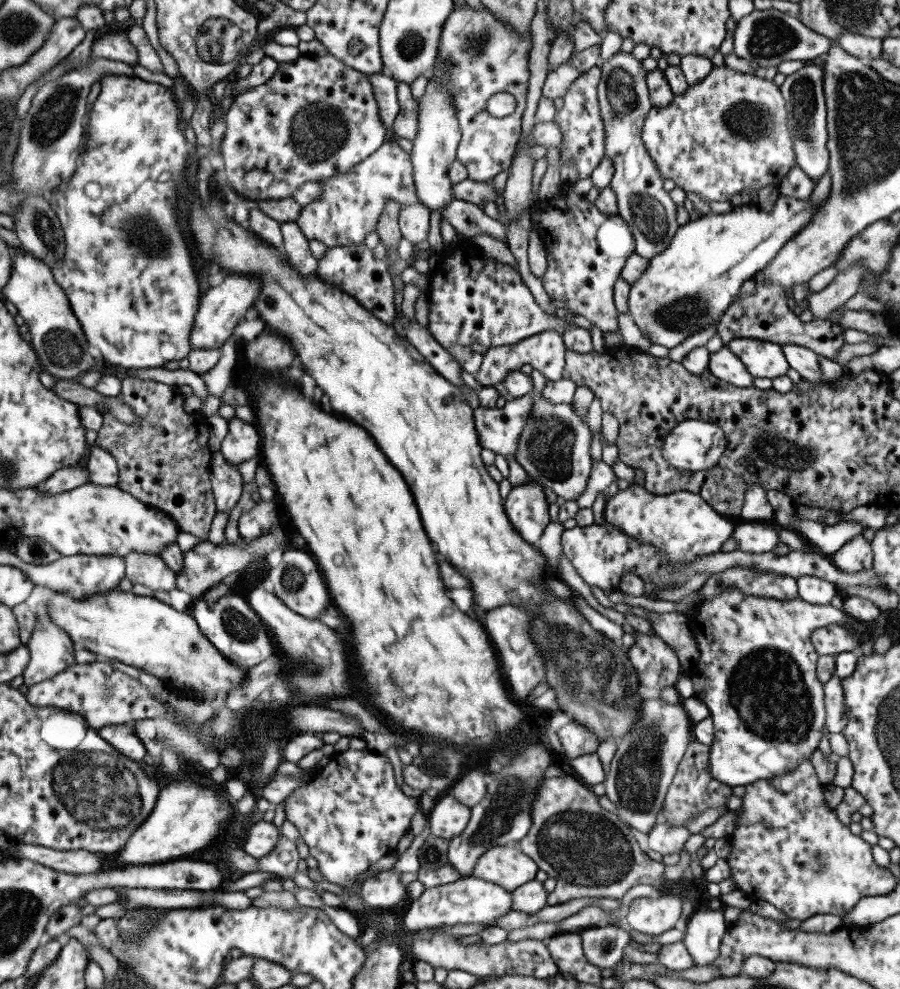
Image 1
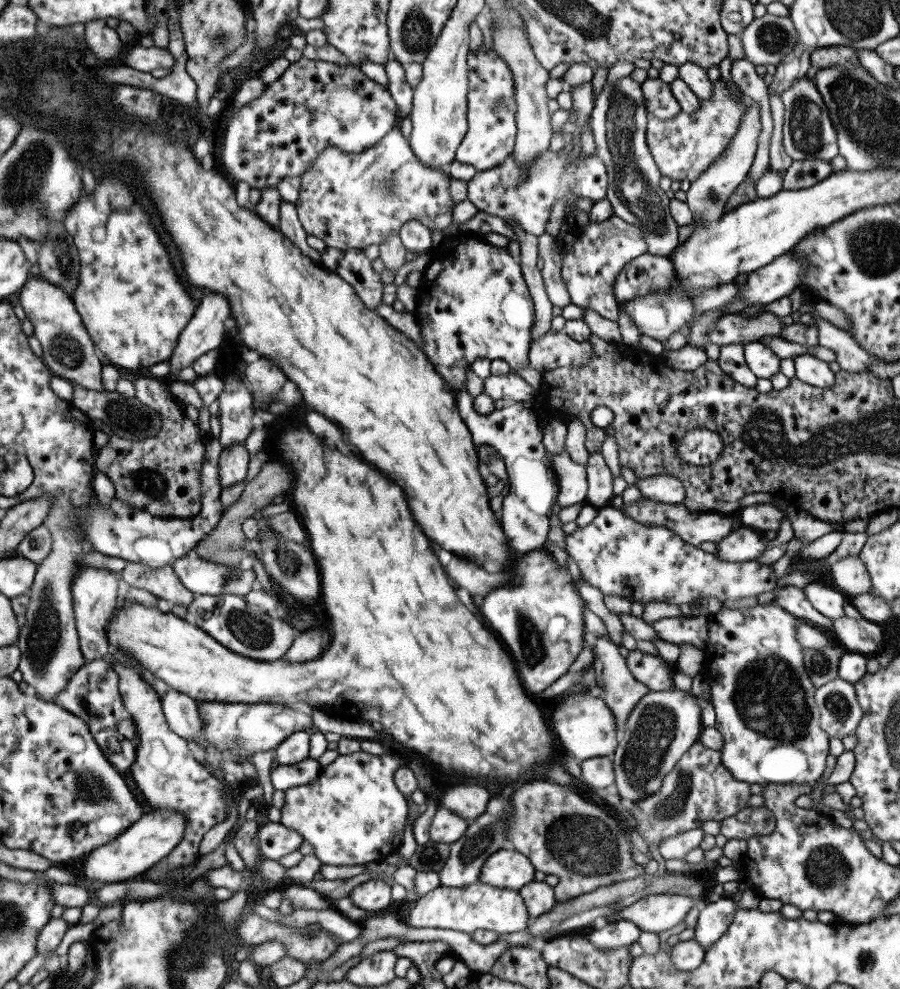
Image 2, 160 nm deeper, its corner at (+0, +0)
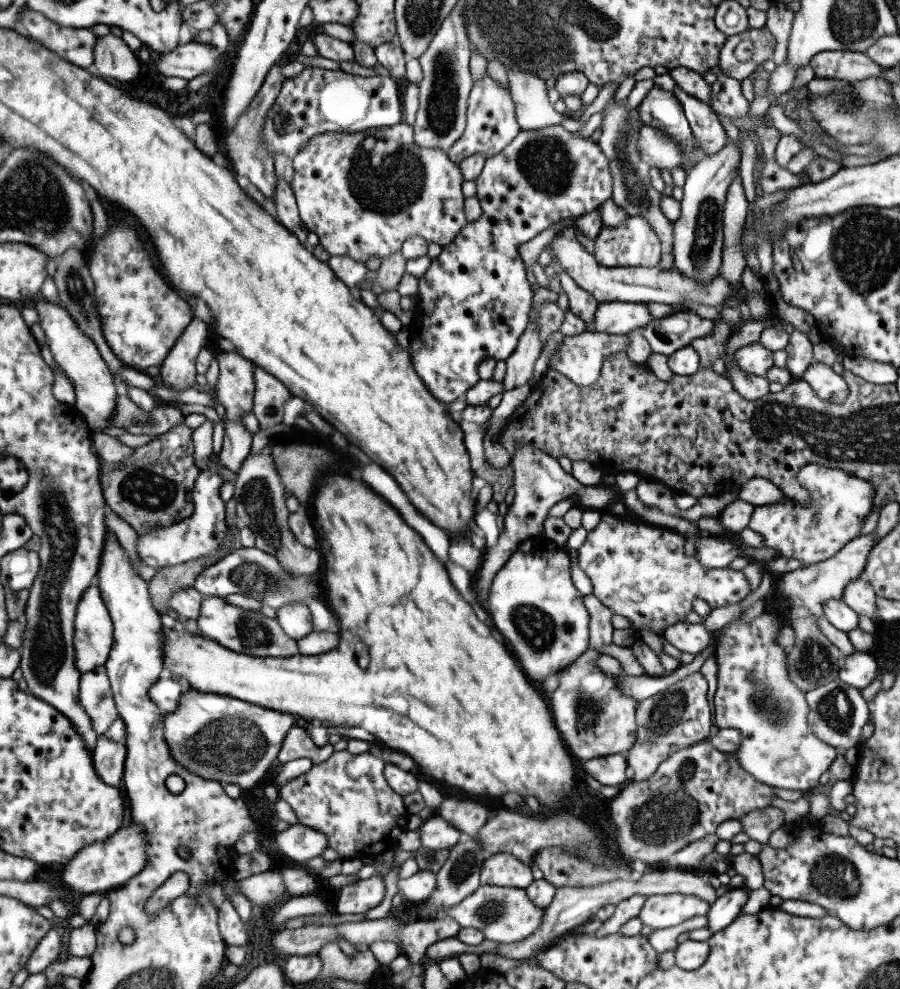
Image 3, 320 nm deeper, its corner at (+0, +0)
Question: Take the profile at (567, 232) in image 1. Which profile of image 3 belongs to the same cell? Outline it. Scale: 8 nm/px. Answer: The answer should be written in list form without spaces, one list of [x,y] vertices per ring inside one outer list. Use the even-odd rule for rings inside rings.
[[[641,216],[623,219],[615,228],[601,228],[593,239],[593,243],[591,258],[605,268],[627,266],[647,266],[647,268],[651,268],[651,266],[658,266],[660,254],[663,250],[657,236],[655,236],[655,232],[647,226],[647,222]]]

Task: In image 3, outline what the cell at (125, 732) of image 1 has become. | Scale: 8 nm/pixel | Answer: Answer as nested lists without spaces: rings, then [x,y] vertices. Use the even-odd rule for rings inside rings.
[[[105,735],[97,736],[91,761],[98,779],[107,786],[120,787],[125,761],[125,746],[123,742],[109,741]]]

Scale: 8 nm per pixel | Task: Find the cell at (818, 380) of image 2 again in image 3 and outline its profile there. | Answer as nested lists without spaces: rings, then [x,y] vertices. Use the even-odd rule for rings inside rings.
[[[811,363],[797,380],[806,382],[821,400],[839,404],[848,395],[848,386],[842,376],[823,363]]]

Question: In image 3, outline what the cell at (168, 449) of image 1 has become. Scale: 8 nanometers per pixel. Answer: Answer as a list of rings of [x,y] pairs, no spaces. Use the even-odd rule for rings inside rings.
[[[180,422],[151,442],[135,446],[125,462],[101,462],[98,481],[105,504],[137,534],[175,524],[192,513],[191,494],[200,470],[193,464],[191,431]]]

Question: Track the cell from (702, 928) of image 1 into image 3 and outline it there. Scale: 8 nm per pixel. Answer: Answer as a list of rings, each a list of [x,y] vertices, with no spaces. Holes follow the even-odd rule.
[[[729,888],[715,902],[709,905],[706,917],[706,928],[713,934],[723,930],[741,913],[741,907],[747,900],[748,891],[745,888]]]

